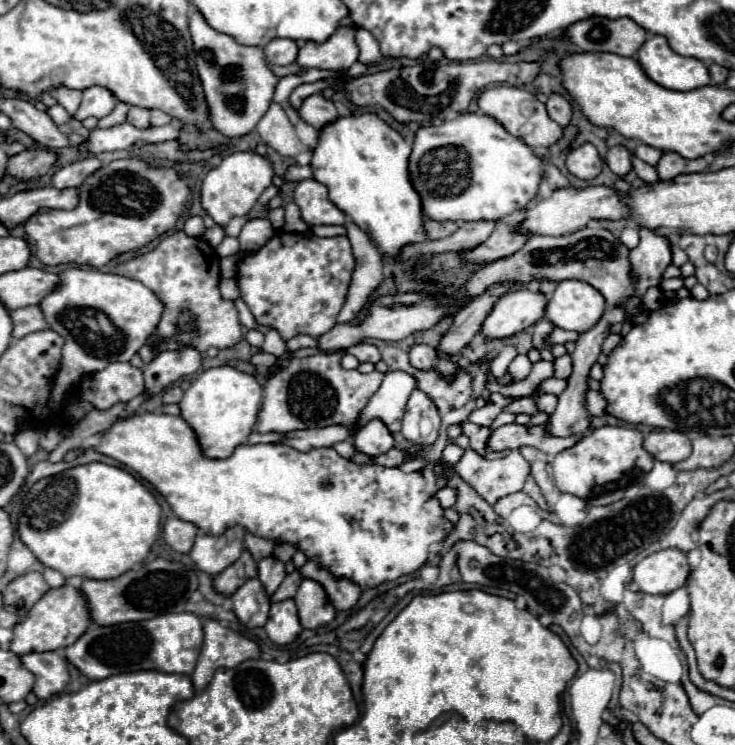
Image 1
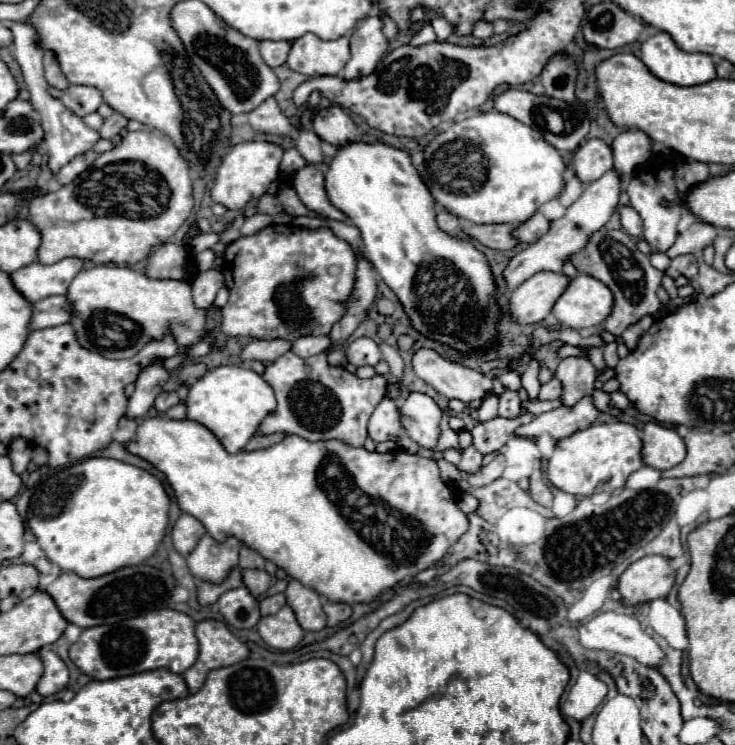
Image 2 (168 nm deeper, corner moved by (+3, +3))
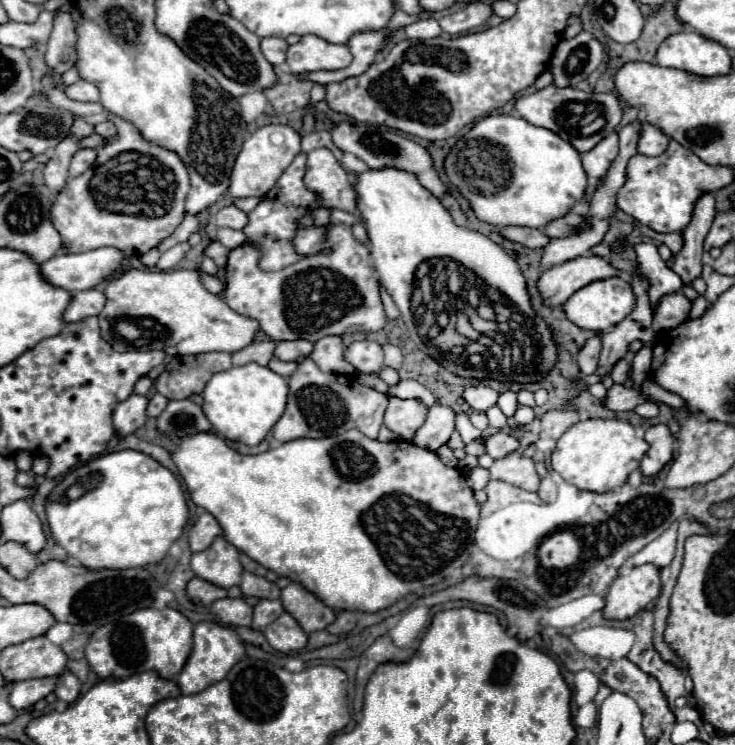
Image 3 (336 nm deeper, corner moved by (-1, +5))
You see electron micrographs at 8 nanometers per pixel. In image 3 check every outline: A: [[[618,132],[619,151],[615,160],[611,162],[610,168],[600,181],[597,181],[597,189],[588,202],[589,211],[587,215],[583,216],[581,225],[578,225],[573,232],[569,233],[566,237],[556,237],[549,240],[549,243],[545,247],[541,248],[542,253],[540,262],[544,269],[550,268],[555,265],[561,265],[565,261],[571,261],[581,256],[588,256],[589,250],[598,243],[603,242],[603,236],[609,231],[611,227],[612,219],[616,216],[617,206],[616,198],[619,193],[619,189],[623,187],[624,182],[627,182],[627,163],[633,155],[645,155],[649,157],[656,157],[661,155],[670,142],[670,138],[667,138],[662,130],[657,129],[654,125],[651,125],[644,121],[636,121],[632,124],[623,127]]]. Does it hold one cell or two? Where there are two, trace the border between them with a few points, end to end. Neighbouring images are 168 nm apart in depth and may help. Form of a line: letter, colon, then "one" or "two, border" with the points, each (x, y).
A: two, border (641, 121), (636, 145), (637, 153)

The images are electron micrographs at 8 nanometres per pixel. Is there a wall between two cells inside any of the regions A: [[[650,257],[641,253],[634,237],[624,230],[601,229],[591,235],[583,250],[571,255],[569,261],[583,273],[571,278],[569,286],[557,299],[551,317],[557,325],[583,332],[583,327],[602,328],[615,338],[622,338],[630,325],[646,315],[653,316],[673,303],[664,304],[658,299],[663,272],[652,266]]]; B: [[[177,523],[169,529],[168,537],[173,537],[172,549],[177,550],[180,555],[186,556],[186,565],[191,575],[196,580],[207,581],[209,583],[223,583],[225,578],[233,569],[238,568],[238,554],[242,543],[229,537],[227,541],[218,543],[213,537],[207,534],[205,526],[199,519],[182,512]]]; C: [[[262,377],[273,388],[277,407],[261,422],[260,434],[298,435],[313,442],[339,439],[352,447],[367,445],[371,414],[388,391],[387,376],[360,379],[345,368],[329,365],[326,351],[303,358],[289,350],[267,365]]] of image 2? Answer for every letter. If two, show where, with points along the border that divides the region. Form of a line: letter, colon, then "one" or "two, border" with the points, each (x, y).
A: two, border (583, 273), (588, 273), (598, 278), (613, 295), (611, 312), (599, 326)
B: two, border (206, 534), (195, 545), (185, 555)
C: one

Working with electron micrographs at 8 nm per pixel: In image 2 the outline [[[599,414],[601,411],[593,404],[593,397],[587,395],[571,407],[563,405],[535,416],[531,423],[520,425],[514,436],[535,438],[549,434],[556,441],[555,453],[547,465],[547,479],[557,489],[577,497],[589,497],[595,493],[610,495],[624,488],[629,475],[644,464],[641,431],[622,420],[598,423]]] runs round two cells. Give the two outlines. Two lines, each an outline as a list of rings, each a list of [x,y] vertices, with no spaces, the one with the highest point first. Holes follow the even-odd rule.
[[[591,395],[584,396],[571,407],[563,405],[557,409],[535,416],[531,423],[520,425],[515,430],[514,436],[535,438],[549,434],[554,441],[572,435],[575,431],[587,429],[596,423],[601,411],[593,404]]]
[[[613,421],[594,423],[557,441],[547,465],[547,479],[564,493],[589,497],[595,493],[613,494],[624,488],[631,473],[643,466],[642,439],[634,425]]]

